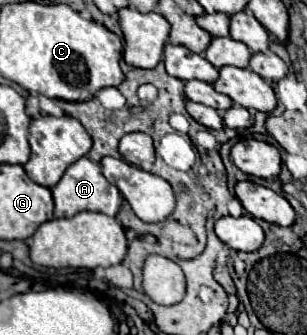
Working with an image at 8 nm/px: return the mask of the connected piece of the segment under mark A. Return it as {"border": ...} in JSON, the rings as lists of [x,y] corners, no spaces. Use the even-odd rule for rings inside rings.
{"border":[[[88,157],[78,159],[76,163],[72,163],[66,173],[62,175],[62,179],[56,183],[56,187],[52,187],[52,197],[54,197],[54,217],[72,217],[80,211],[100,211],[106,215],[116,215],[122,207],[122,195],[118,191],[118,187],[114,183],[110,183],[102,171],[100,165],[92,163]]]}

